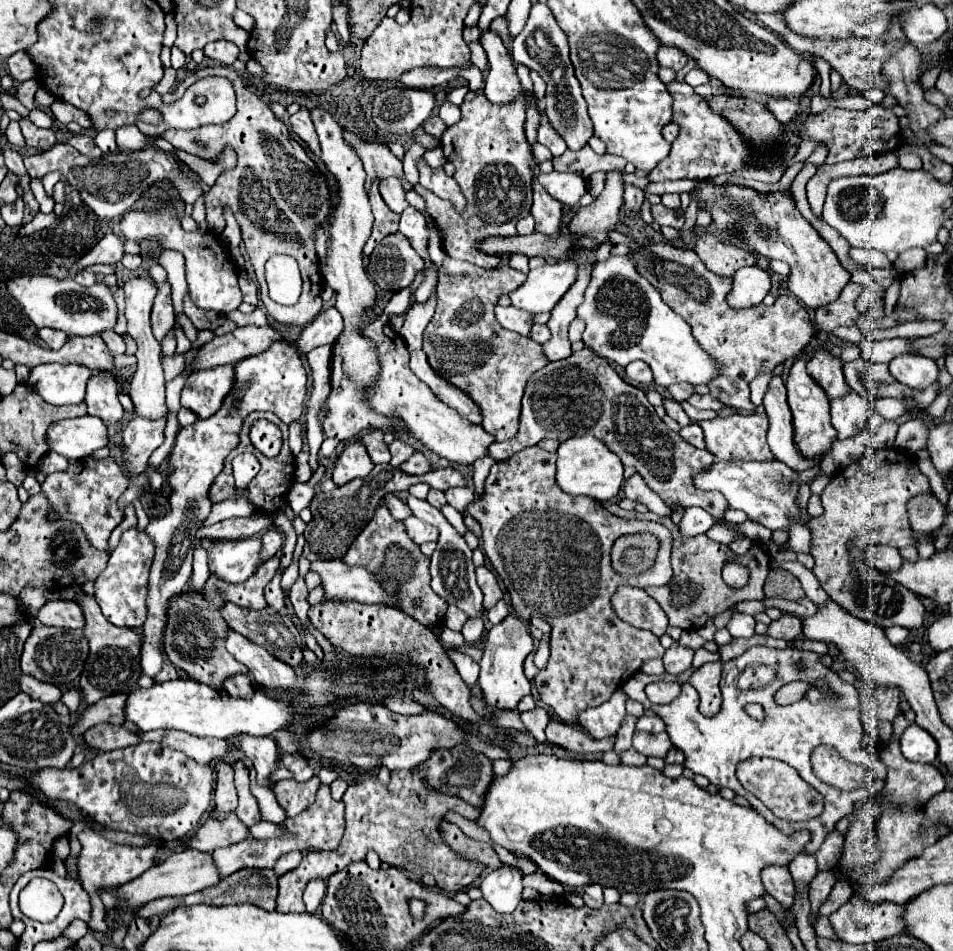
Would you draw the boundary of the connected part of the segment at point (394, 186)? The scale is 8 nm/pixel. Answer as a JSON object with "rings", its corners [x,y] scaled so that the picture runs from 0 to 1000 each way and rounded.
{"rings":[[[417,186],[402,188],[398,192],[398,201],[404,213],[408,216],[408,220],[412,220],[414,224],[421,224],[429,216],[425,209],[425,199]]]}

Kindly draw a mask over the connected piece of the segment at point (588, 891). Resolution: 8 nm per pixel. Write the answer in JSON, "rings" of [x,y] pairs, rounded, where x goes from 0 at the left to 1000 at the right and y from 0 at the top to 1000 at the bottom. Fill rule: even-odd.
{"rings":[[[618,931],[618,933],[614,933],[612,947],[620,956],[629,956],[633,952],[633,933],[631,931]]]}

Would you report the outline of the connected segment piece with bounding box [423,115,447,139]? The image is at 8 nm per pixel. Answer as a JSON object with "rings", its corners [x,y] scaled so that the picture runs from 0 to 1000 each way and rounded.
{"rings":[[[454,121],[448,129],[446,129],[446,134],[444,134],[444,138],[446,140],[450,140],[450,142],[454,142],[454,144],[463,144],[463,140],[467,140],[467,136],[469,136],[469,131],[459,123],[459,121]]]}

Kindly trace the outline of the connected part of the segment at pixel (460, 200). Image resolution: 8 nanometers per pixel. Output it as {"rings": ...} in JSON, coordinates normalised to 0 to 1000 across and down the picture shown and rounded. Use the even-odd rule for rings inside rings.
{"rings":[[[442,167],[440,169],[440,184],[442,184],[440,195],[444,195],[450,201],[454,201],[463,209],[475,211],[475,216],[477,216],[477,220],[482,224],[488,220],[488,205],[484,203],[480,190],[475,186],[471,186],[465,178],[452,178]]]}

